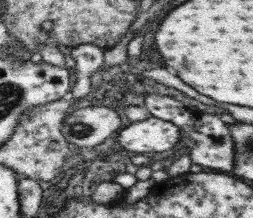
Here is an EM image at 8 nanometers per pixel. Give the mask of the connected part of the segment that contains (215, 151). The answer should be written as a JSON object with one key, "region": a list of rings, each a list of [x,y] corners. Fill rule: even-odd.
{"region":[[[151,95],[144,100],[148,113],[165,121],[173,122],[182,132],[195,140],[195,146],[190,152],[194,164],[211,168],[215,171],[230,171],[233,168],[233,144],[228,125],[215,114],[207,114],[197,111],[195,108],[187,108],[181,102],[172,97]]]}

